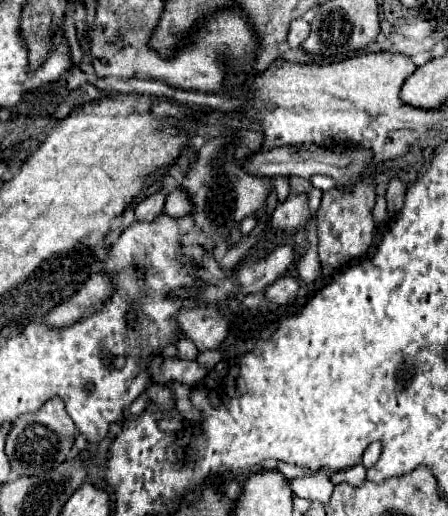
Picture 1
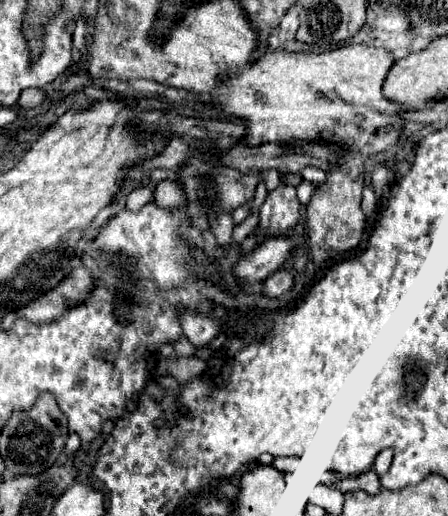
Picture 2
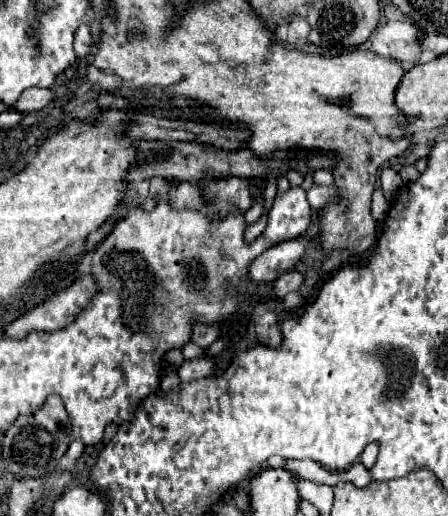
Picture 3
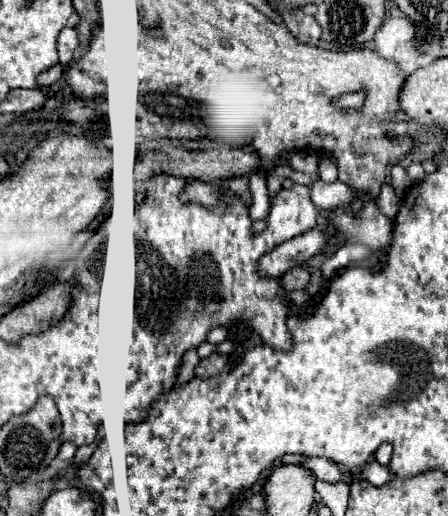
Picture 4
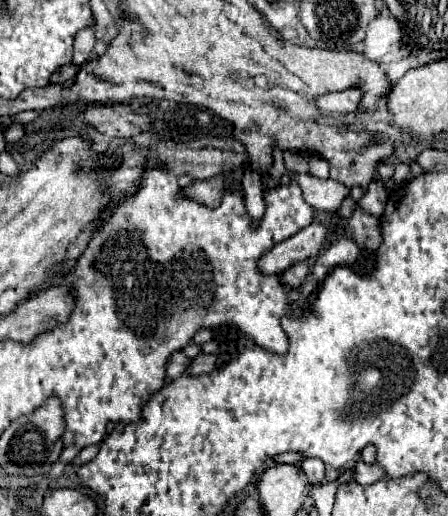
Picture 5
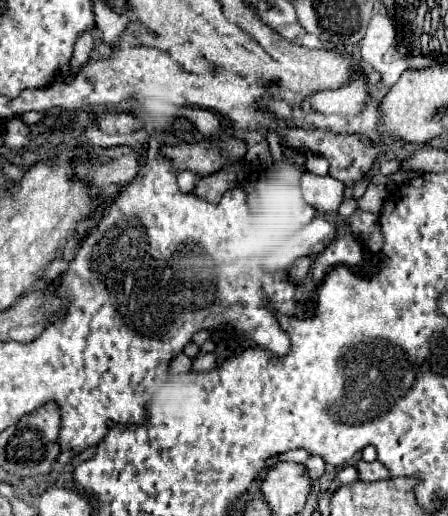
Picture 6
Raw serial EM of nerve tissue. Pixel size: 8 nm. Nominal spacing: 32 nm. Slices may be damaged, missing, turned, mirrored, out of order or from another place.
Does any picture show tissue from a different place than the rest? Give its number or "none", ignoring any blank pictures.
none

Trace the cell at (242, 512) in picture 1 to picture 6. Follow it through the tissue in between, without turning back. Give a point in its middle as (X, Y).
(287, 487)

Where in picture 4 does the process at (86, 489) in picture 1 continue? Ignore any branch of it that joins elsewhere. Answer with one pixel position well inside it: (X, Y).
(65, 511)

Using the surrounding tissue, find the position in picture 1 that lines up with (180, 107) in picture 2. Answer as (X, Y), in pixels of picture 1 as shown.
(190, 112)

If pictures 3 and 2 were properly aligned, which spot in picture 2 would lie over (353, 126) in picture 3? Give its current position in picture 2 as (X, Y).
(341, 120)

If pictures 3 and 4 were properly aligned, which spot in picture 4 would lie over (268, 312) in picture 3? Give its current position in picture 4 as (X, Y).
(273, 312)

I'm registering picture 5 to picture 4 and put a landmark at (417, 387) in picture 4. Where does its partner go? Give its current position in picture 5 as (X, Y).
(401, 388)

